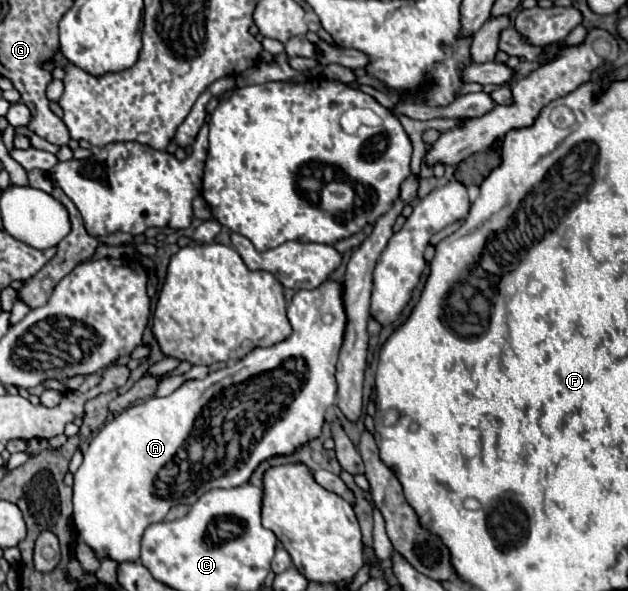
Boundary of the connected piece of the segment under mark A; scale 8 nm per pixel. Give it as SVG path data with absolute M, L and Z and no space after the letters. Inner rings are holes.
M326 279L316 289L302 289L302 291L298 291L294 295L292 303L288 305L288 319L290 319L290 323L294 327L290 339L286 339L282 343L276 343L272 347L258 347L258 349L250 351L246 357L242 357L240 361L236 361L234 365L228 365L228 367L224 367L220 371L208 373L208 377L204 377L204 379L188 379L168 397L150 397L148 401L144 401L140 405L132 405L132 407L124 409L112 421L108 421L100 429L100 433L90 441L88 449L84 451L84 461L82 461L80 469L74 475L74 513L72 513L72 517L74 517L74 525L78 529L78 539L84 541L86 545L90 545L100 559L104 555L110 555L118 563L122 563L122 561L136 561L140 557L140 543L142 543L142 535L144 535L146 527L152 525L152 523L164 521L164 517L166 517L170 507L180 505L180 503L182 505L194 505L210 489L244 485L244 483L250 481L252 473L258 469L258 465L262 461L266 461L270 457L276 457L276 455L292 455L304 443L314 441L314 439L318 439L322 435L322 425L326 421L326 411L328 411L328 407L334 405L336 391L338 391L336 379L334 379L334 375L336 375L336 359L338 359L344 335L346 335L346 323L348 323L346 307L344 307L344 283L342 281ZM218 391L220 391L218 401L224 401L224 403L216 411L216 393Z

